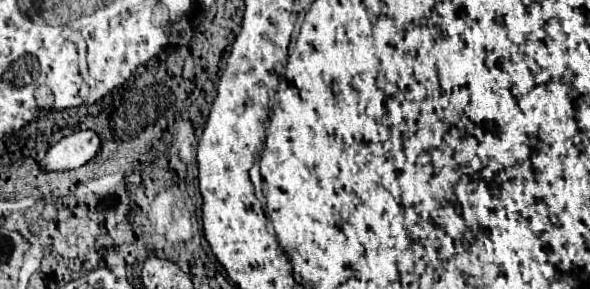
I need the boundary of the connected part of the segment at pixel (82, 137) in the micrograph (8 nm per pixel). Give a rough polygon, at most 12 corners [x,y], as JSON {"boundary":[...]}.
{"boundary":[[91,129],[55,143],[43,157],[45,171],[89,163],[101,137]]}

